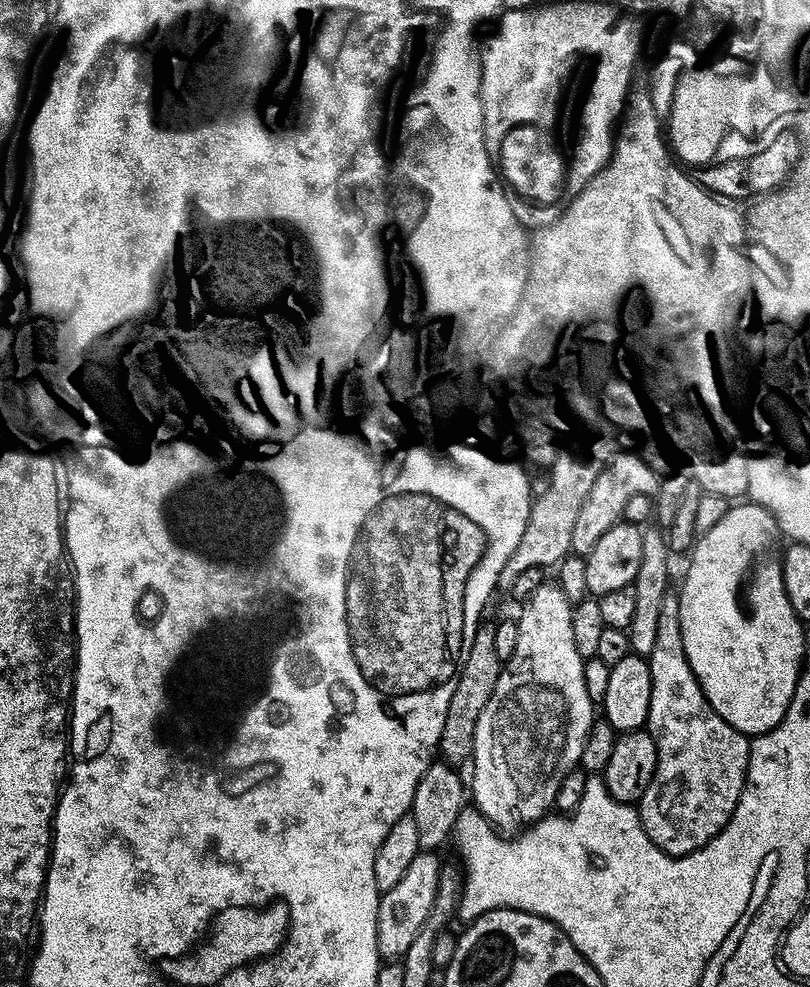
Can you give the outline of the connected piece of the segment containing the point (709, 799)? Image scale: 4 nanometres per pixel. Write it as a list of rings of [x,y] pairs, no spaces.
[[[669,590],[662,598],[658,613],[658,626],[654,637],[654,650],[647,656],[650,666],[650,700],[646,730],[652,735],[656,747],[656,769],[652,781],[639,793],[638,811],[640,824],[650,842],[668,856],[685,856],[710,842],[721,832],[736,809],[748,773],[749,737],[730,726],[710,706],[700,688],[700,680],[690,670],[686,650],[682,646],[680,597]]]

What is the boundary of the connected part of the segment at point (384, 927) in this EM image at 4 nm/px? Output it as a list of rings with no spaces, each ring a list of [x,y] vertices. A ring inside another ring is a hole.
[[[432,850],[419,852],[414,858],[414,862],[410,862],[406,874],[402,874],[398,886],[386,890],[380,897],[376,941],[378,942],[378,951],[385,961],[392,962],[397,958],[403,958],[407,954],[414,938],[422,930],[431,907],[434,906],[442,869],[442,861],[440,862],[436,855],[437,853]]]

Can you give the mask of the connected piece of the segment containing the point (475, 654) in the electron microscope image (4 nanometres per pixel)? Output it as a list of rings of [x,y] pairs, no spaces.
[[[487,622],[481,623],[476,629],[470,646],[464,652],[464,663],[460,665],[460,681],[454,686],[454,694],[450,698],[450,706],[444,715],[444,725],[440,735],[438,752],[448,764],[460,766],[472,754],[474,742],[474,726],[478,726],[478,714],[482,714],[486,702],[490,702],[490,694],[494,694],[494,686],[500,677],[502,662],[497,655],[495,646],[495,627]]]

